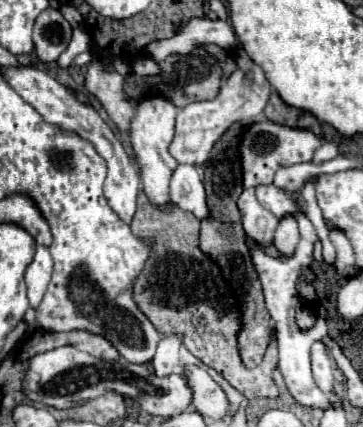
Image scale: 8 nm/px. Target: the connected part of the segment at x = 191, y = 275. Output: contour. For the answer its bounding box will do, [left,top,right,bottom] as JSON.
[130,193,278,399]

